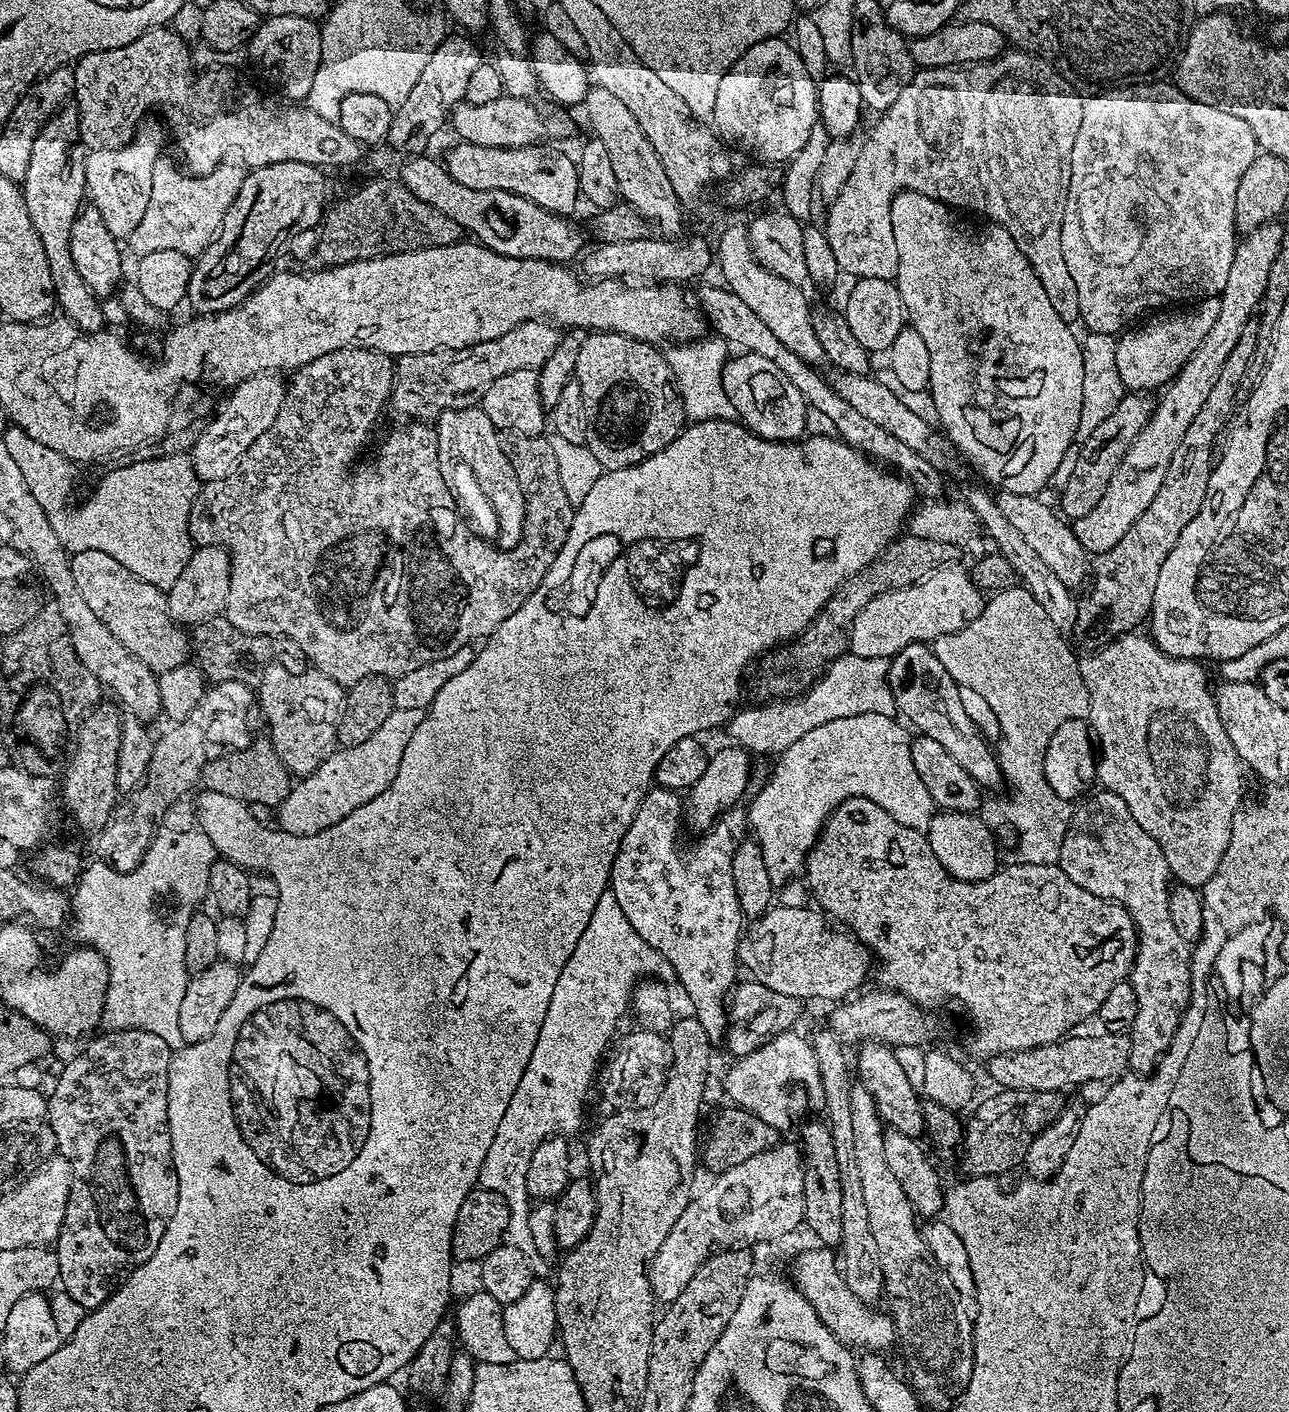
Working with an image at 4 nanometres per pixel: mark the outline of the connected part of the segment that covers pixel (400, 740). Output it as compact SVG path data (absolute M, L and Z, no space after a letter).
M393 710L366 742L340 748L333 756L325 755L314 771L296 782L300 784L289 787L287 798L278 806L279 831L289 837L319 836L322 830L332 828L334 822L342 822L346 814L354 814L358 806L366 806L366 802L378 798L390 786L417 723L417 713Z

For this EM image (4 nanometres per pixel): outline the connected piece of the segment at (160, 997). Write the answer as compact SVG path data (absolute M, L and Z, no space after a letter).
M172 832L169 836L153 835L139 865L132 871L120 872L107 862L92 864L81 871L70 896L70 928L76 935L75 943L87 946L104 959L108 968L108 987L104 994L103 1023L111 1031L138 1030L164 1035L176 1029L178 1006L182 1006L182 994L186 983L184 970L184 937L172 933L172 928L153 912L156 898L169 900L176 910L187 913L197 911L200 899L205 899L210 878L210 866L214 863L212 844L204 836L188 832Z

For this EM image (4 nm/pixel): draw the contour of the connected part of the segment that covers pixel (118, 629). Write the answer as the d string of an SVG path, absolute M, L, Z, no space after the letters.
M96 550L75 553L71 557L70 567L76 583L76 593L80 595L82 602L86 602L86 606L106 625L110 634L114 634L114 638L121 647L139 664L144 665L153 674L159 674L174 670L179 664L185 663L189 659L188 648L179 634L181 631L168 617L168 601L161 589L142 582L136 576L131 576L122 565Z

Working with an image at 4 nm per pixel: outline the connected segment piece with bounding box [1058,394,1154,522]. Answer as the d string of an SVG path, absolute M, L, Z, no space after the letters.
M1124 394L1114 412L1088 438L1082 441L1076 453L1074 474L1070 474L1070 482L1066 482L1064 489L1058 493L1061 517L1074 522L1094 509L1104 494L1114 470L1118 468L1131 443L1152 416L1153 407L1154 400L1151 395Z

